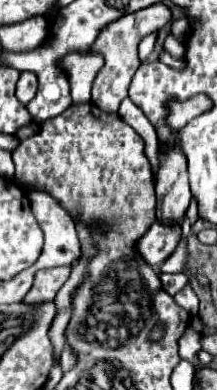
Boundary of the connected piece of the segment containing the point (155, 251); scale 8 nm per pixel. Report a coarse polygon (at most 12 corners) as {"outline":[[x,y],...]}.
{"outline":[[154,223],[136,249],[158,269],[174,253],[182,227]]}

